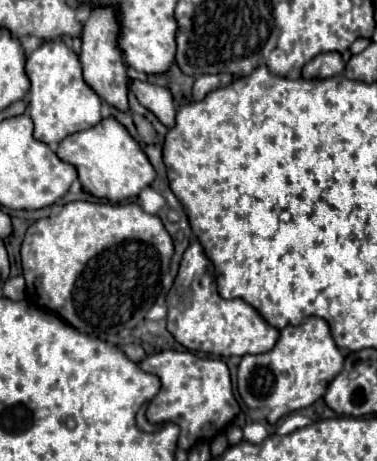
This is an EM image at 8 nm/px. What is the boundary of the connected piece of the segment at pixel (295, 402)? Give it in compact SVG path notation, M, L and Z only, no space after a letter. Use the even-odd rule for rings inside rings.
M309 318L301 326L283 328L273 350L243 356L237 370L237 390L251 410L263 410L267 422L277 424L283 416L319 400L341 368L343 354L333 342L329 324L321 318Z

